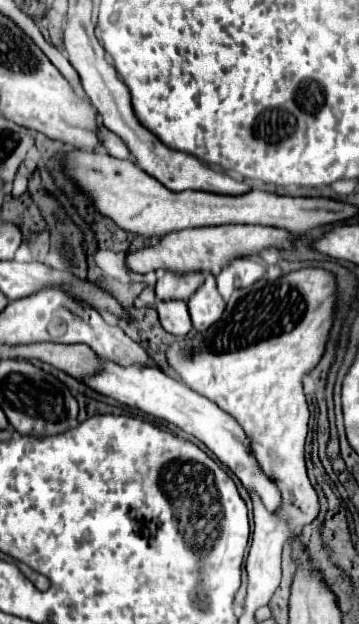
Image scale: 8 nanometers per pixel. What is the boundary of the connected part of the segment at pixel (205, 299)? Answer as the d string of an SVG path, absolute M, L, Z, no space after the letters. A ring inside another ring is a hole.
M206 276L204 284L188 300L188 310L190 310L190 316L192 316L192 324L198 332L204 332L214 322L218 322L224 308L226 308L226 302L222 300L222 296L216 290L214 276Z

